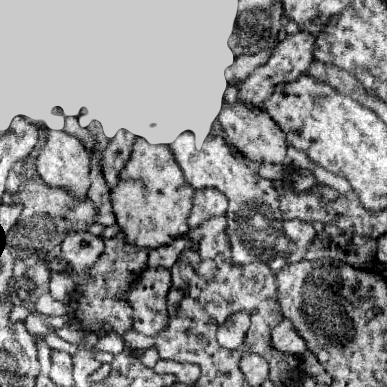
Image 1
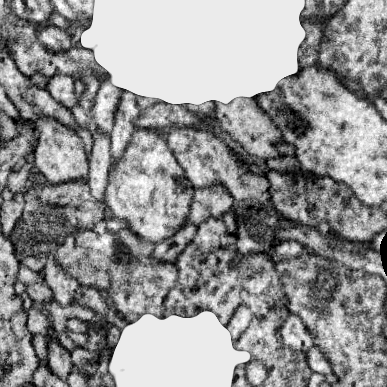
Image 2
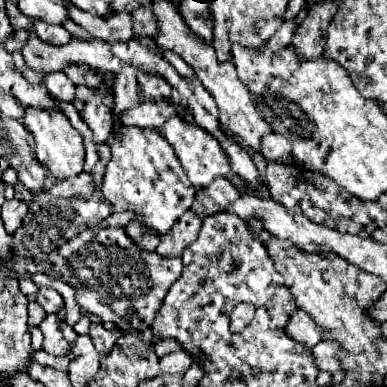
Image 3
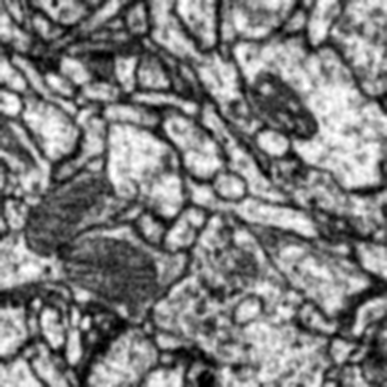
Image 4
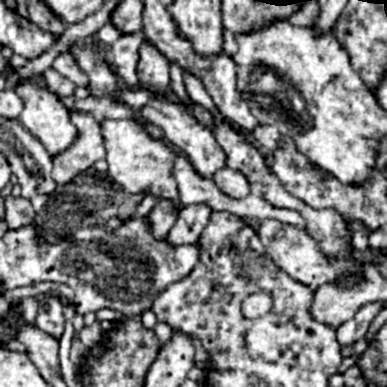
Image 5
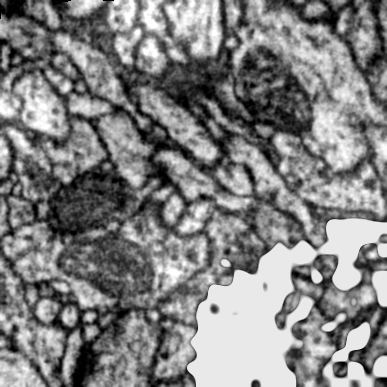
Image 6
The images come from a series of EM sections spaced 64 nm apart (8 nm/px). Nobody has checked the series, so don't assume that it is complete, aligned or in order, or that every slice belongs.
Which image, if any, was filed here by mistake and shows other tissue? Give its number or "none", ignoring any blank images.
none

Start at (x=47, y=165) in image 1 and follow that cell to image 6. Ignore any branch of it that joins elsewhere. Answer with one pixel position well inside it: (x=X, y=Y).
(x=45, y=112)

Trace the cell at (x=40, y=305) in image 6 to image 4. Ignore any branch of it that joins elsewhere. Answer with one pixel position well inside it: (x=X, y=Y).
(x=51, y=329)

